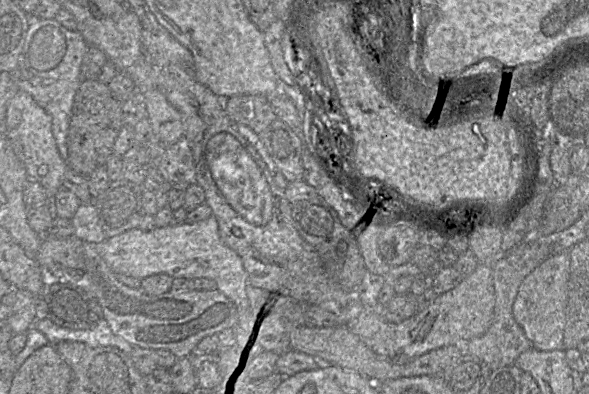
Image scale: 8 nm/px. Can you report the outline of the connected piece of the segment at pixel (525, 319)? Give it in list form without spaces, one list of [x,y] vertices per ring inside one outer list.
[[[569,250],[546,258],[521,282],[513,303],[513,316],[522,327],[532,347],[541,351],[564,350],[564,328],[567,319]]]

